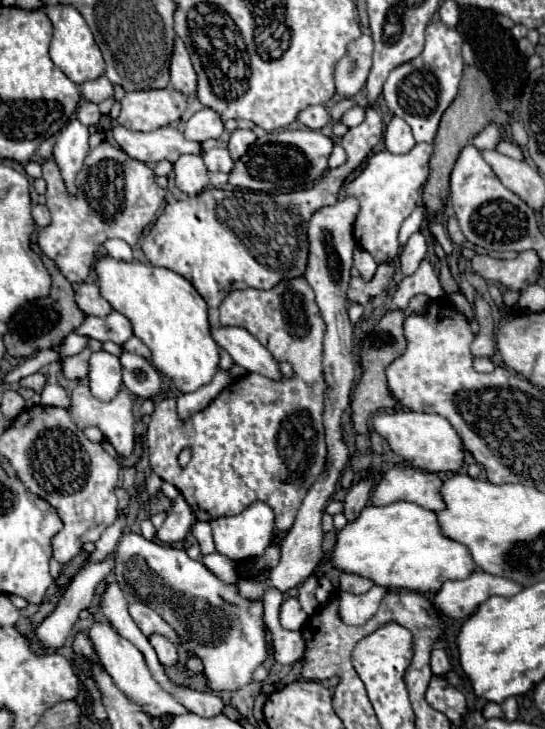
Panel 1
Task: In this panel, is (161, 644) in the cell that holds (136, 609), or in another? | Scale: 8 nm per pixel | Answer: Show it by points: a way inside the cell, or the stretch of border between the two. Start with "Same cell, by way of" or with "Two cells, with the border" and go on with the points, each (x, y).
Two cells, with the border (148, 637), (154, 632), (159, 632), (176, 645)

